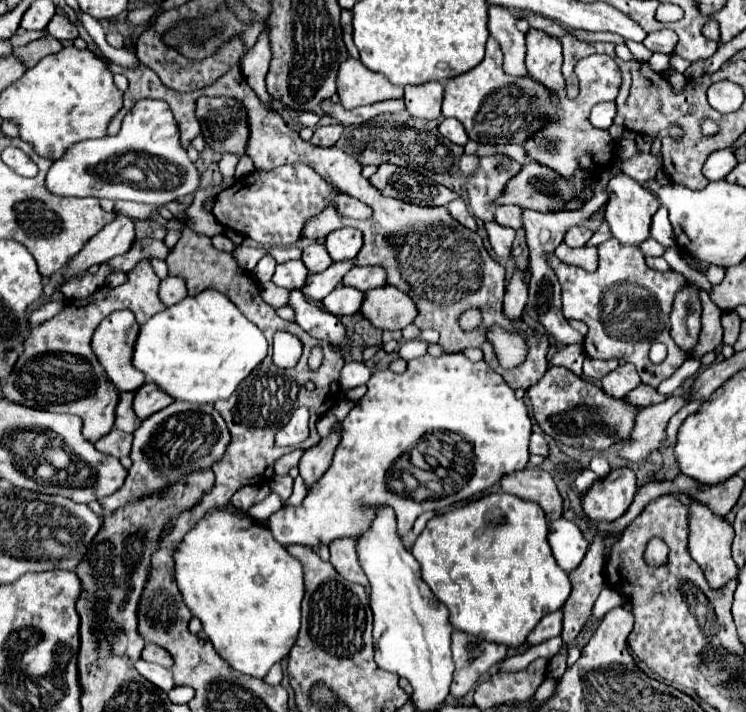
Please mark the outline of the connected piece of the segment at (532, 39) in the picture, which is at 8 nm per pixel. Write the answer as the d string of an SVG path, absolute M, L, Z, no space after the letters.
M542 30L526 32L526 68L532 78L554 92L564 90L562 76L562 46Z

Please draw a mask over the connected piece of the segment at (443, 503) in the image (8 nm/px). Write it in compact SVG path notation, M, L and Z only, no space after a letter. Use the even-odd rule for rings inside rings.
M430 354L414 358L408 362L406 372L398 374L392 370L378 370L372 374L368 380L368 392L364 398L356 402L356 406L350 410L350 414L342 420L342 440L334 452L332 464L326 470L326 474L308 490L308 496L304 502L294 508L294 506L284 506L276 514L270 516L270 528L282 546L290 544L304 544L316 548L318 542L328 544L334 538L340 536L358 536L362 534L370 520L372 520L372 510L376 504L388 504L396 510L398 518L398 532L404 536L414 520L426 512L426 510L436 510L444 512L444 508L452 508L458 502L470 500L474 494L480 494L488 488L492 488L496 482L502 480L502 476L524 470L530 458L530 434L532 434L532 420L528 416L528 408L524 400L518 400L514 396L514 390L502 380L500 374L496 374L484 360L480 362L470 362L464 354L444 354L440 358L434 358ZM426 432L454 432L454 436L462 436L466 444L470 444L470 452L474 452L474 476L462 486L456 494L438 498L438 500L414 500L414 498L400 498L398 492L394 492L388 486L388 470L390 466L398 460L400 454L408 452L418 444L418 440Z

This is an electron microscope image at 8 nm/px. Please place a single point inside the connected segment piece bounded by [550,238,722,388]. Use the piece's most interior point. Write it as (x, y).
(626, 305)

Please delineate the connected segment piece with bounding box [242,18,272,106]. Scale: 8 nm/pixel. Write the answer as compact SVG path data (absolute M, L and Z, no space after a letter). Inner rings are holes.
M268 18L264 22L264 32L260 34L260 38L256 40L256 44L250 48L250 52L246 52L244 60L242 60L242 76L244 80L250 84L250 88L256 92L256 96L262 100L262 104L272 104L272 98L266 92L264 86L264 76L268 72L268 62L270 62L270 44L268 44Z

